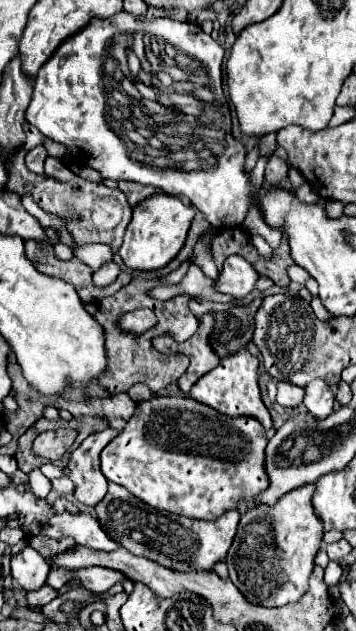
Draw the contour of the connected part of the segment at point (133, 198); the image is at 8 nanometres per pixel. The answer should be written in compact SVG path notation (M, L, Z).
M118 182L118 188L120 188L122 192L126 192L130 206L136 206L138 202L142 202L144 198L148 198L148 196L152 196L152 194L156 192L156 188L142 186L142 184L138 184L138 182Z

